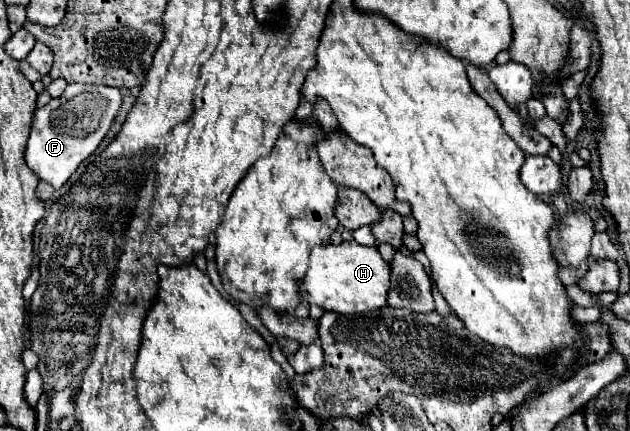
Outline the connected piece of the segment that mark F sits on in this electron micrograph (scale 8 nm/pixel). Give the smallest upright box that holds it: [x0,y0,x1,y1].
[25,84,121,190]

